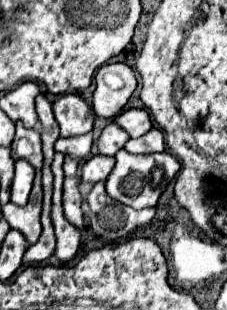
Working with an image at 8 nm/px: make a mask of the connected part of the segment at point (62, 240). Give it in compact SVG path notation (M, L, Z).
M56 153L52 159L52 175L54 175L54 195L52 195L52 227L54 227L54 235L56 235L56 249L54 255L60 261L72 261L78 245L80 245L80 231L70 225L62 213L62 181L64 181L64 173L62 173L62 163L64 163L64 155Z

